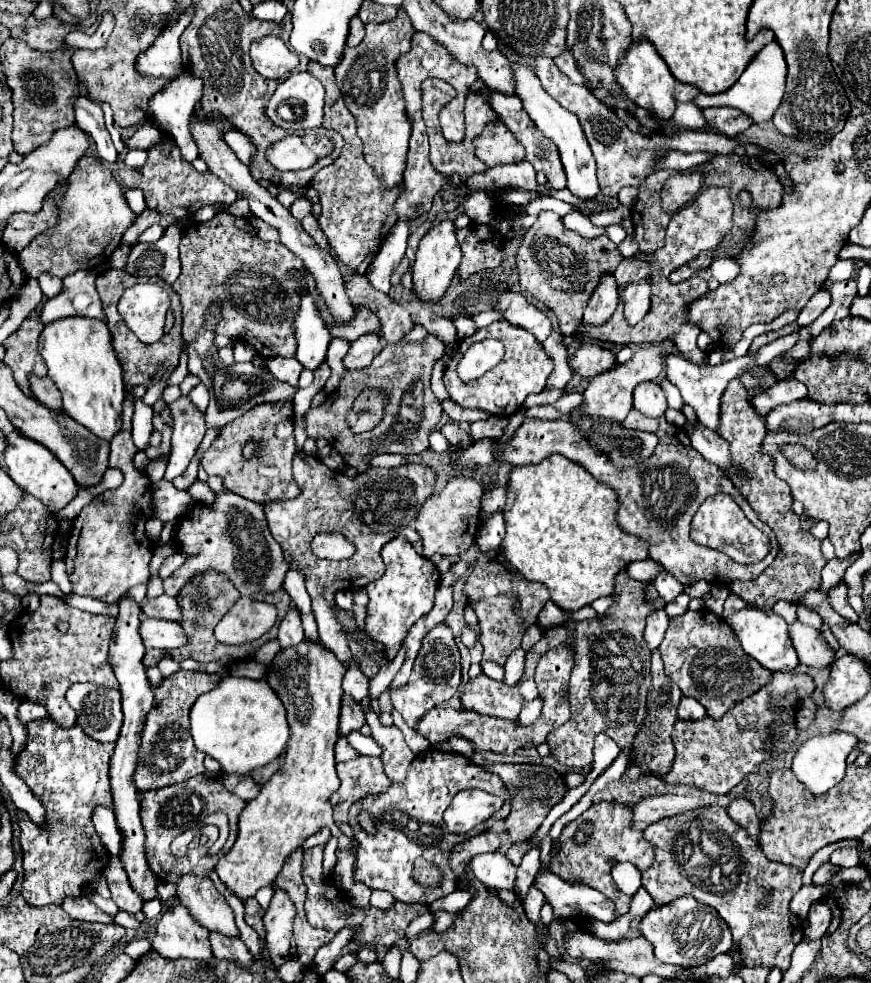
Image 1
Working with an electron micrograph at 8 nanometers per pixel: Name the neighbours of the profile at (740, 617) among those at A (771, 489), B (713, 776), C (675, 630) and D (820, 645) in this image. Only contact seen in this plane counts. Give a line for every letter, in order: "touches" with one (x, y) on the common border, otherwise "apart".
A: touches (747, 602)
B: touches (783, 670)
C: touches (741, 646)
D: touches (792, 644)

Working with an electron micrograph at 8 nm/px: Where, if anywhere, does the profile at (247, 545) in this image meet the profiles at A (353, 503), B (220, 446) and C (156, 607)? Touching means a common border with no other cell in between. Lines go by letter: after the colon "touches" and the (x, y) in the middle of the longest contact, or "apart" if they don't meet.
A: touches (275, 538)
B: touches (235, 492)
C: touches (169, 595)

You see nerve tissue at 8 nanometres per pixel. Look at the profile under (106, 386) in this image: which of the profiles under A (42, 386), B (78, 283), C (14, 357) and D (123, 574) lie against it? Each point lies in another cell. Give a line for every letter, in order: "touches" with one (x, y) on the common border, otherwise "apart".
A: touches (58, 389)
B: touches (76, 316)
C: touches (39, 351)
D: touches (120, 419)

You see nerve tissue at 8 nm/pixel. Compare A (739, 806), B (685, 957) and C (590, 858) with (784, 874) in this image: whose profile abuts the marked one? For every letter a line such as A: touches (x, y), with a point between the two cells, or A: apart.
A: touches (741, 827)
B: touches (709, 906)
C: touches (654, 850)

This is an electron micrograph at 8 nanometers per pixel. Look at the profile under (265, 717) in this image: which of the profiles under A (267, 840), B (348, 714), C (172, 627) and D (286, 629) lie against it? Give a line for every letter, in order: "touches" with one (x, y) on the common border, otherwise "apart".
A: touches (285, 712)
B: apart
C: apart
D: apart

